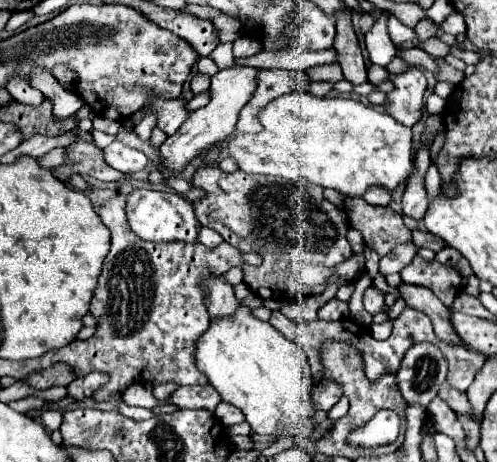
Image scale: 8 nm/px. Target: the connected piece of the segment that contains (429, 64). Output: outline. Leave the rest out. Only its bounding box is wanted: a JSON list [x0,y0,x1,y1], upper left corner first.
[398,48,438,72]

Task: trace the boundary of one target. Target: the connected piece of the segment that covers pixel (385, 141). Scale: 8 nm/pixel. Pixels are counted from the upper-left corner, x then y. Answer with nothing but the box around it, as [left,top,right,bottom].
[228,92,412,196]

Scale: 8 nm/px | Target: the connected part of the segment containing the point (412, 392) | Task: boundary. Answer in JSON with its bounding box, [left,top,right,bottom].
[396,344,448,406]

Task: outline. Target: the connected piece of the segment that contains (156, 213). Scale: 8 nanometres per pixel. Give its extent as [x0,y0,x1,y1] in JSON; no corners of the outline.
[126,188,200,242]

